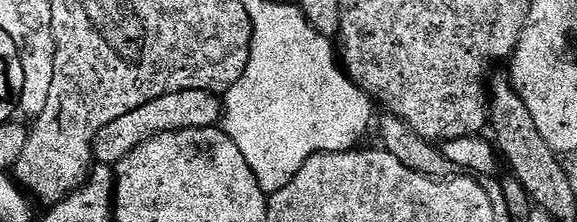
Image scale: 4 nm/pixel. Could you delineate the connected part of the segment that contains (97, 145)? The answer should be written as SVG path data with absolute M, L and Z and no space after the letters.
M181 90L173 94L165 94L161 98L153 98L153 102L145 102L145 106L137 106L137 110L129 110L129 114L121 114L114 122L109 122L105 130L97 134L93 145L93 156L100 164L117 166L141 142L166 132L189 130L190 128L213 128L220 123L223 106L220 97L214 92L205 90Z

